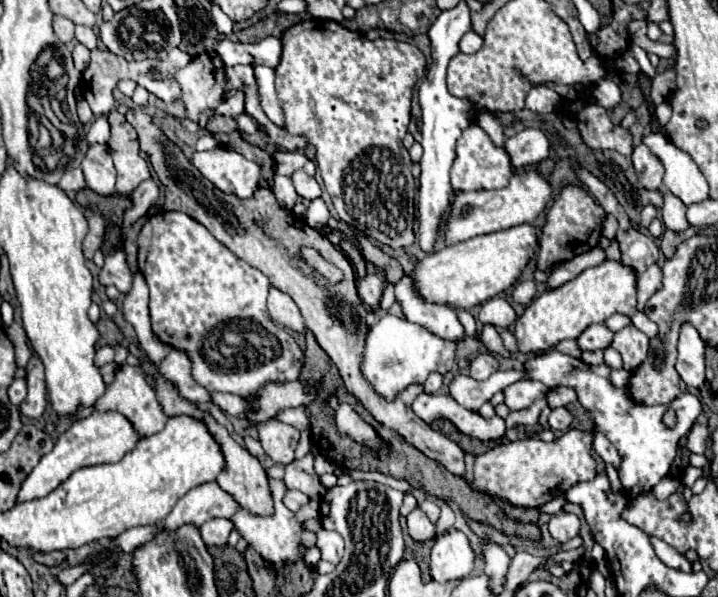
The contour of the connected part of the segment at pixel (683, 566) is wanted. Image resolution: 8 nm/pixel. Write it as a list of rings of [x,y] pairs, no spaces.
[[[652,538],[652,546],[654,546],[654,550],[656,550],[656,556],[658,556],[666,566],[672,566],[672,568],[682,570],[682,572],[692,572],[692,564],[686,560],[686,556],[682,556],[676,548],[672,548],[670,544],[666,544],[664,540]]]

